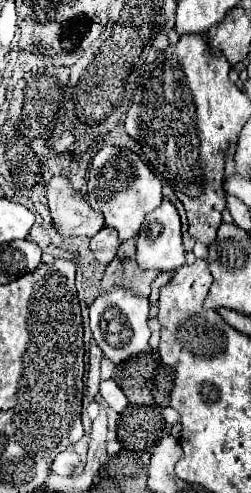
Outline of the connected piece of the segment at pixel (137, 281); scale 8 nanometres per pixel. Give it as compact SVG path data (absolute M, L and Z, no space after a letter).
M135 239L123 243L107 265L105 275L101 279L101 291L109 291L115 285L123 287L135 295L149 297L149 283L157 277L159 271L145 271L135 267Z

